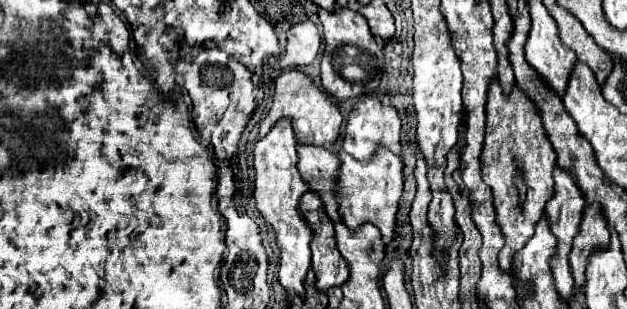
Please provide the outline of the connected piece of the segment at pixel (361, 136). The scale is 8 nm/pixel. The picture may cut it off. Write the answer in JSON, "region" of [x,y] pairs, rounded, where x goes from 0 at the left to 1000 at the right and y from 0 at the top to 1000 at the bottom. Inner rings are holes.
{"region":[[[596,311],[577,317],[568,330],[565,356],[558,362],[555,401],[552,401],[552,447],[549,447],[549,485],[568,511],[568,518],[590,518],[603,479],[619,479],[632,505],[641,498],[641,466],[638,466],[638,434],[641,434],[641,395],[625,343],[612,343],[606,324]]]}

